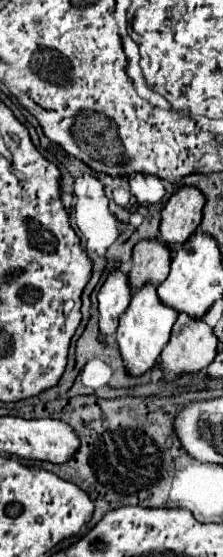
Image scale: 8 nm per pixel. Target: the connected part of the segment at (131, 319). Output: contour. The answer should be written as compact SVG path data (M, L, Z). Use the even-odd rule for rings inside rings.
M146 282L144 286L140 286L132 292L130 306L120 316L120 324L118 324L118 330L116 330L116 342L120 346L124 366L130 374L138 376L138 374L146 372L152 364L156 364L164 344L170 338L170 332L172 332L172 326L174 326L176 318L178 318L178 312L160 302L160 298L156 294L156 286L152 282Z

